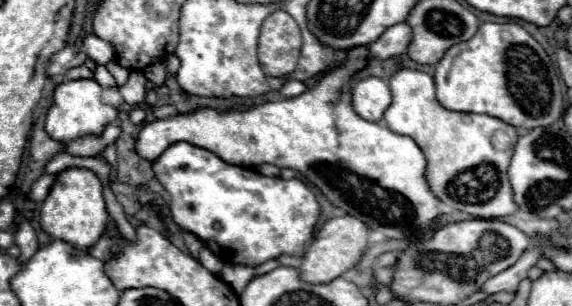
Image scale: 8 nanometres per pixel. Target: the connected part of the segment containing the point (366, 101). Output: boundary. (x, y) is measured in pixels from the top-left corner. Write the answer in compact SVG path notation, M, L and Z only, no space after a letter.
M364 78L358 80L352 88L352 104L354 110L360 118L370 120L370 122L380 122L384 110L392 102L390 88L384 80L380 78Z

